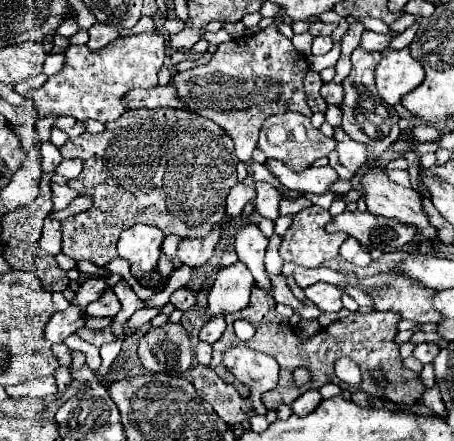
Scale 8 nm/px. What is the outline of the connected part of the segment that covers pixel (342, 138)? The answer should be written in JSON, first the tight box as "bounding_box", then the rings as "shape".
{"bounding_box":[334,129,366,173],"shape":[[[336,129],[334,139],[338,141],[336,151],[340,155],[340,165],[350,169],[352,173],[356,173],[360,167],[366,165],[366,145],[352,141],[342,133],[342,129]]]}

